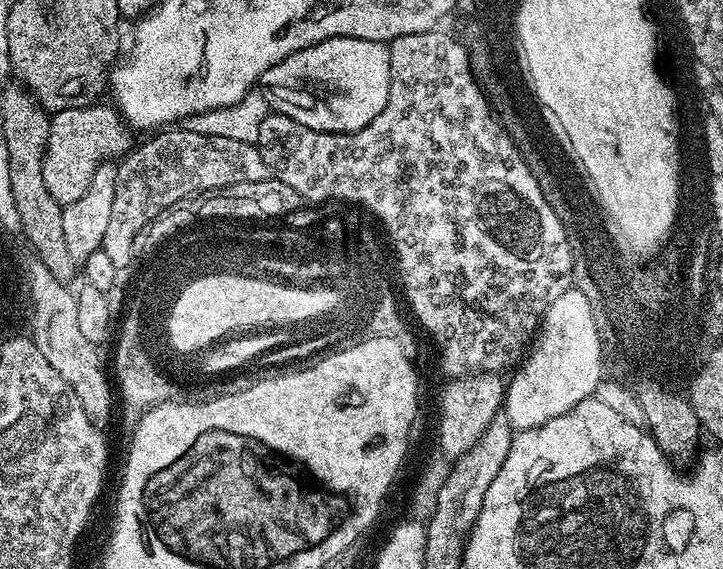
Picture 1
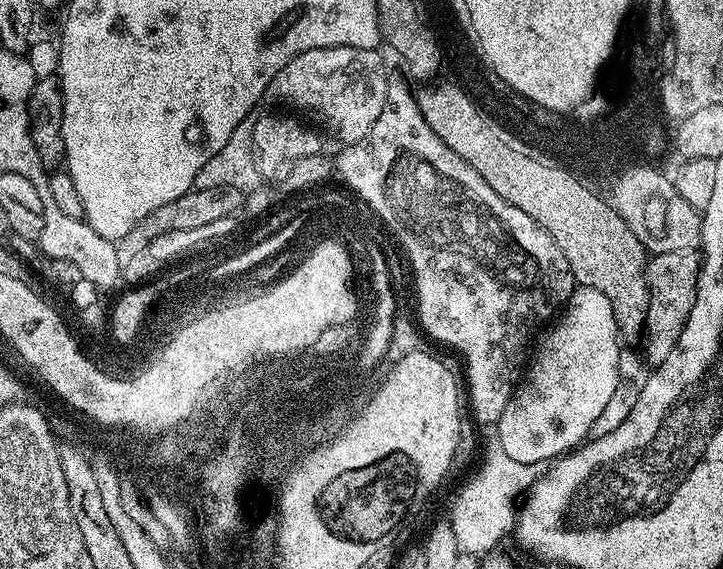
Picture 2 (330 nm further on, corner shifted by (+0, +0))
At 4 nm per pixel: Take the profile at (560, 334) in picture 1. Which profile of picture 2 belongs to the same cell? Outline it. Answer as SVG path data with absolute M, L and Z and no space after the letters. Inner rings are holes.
M577 287L552 326L548 333L543 333L540 353L531 357L526 375L517 383L506 410L502 410L502 418L494 425L502 450L506 450L514 462L533 466L540 466L543 460L555 461L585 443L594 422L598 422L598 414L602 414L606 402L614 394L614 386L618 386L620 381L618 358L622 341L616 330L614 310L610 310L610 301L602 293Z

